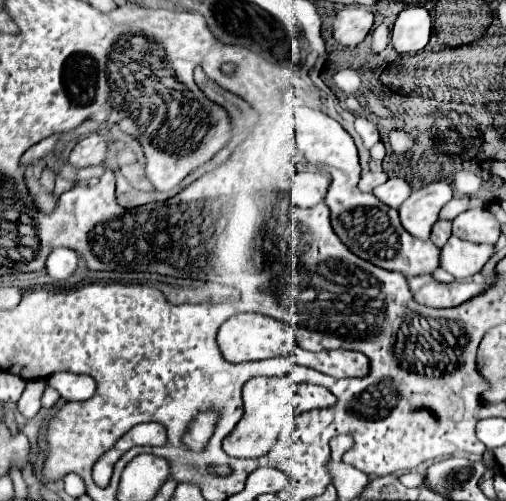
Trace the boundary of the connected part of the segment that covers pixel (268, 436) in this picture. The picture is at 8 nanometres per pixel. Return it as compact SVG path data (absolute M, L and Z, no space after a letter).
M254 377L244 385L242 397L244 397L244 415L232 433L222 441L222 449L230 457L256 459L256 457L266 455L272 449L280 430L294 431L295 417L298 415L284 417L284 411L282 411L284 405L278 403L278 401L290 397L290 379L288 377L268 377L268 379Z

